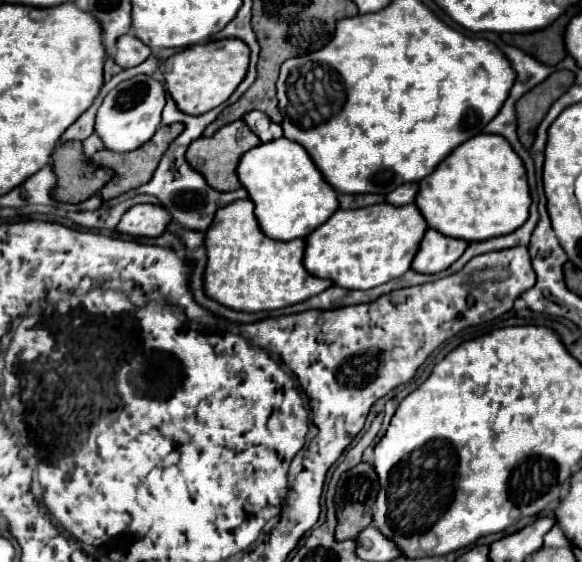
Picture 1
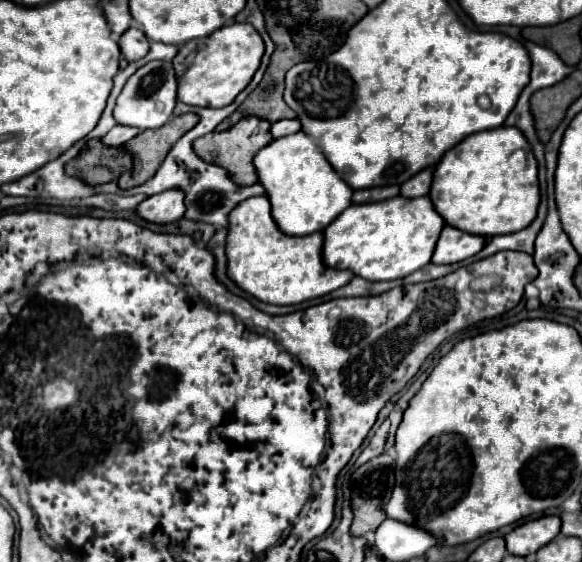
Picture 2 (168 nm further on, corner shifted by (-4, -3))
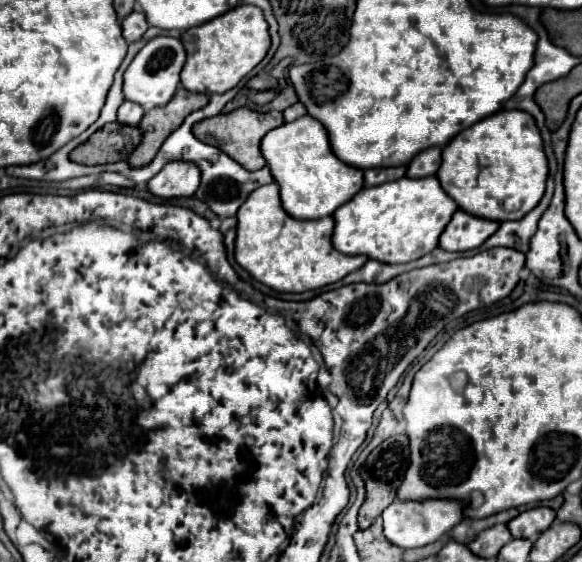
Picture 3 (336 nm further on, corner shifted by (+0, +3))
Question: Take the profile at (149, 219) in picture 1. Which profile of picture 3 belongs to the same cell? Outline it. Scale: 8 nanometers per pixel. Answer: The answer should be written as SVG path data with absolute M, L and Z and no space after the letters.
M175 160L163 166L163 170L151 178L149 190L159 198L193 196L201 184L201 170L193 162Z

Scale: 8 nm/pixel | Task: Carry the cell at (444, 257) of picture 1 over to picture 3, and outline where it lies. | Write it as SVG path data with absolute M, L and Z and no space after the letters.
M457 210L443 230L439 238L439 246L449 252L457 250L471 250L481 246L491 234L495 234L499 228L499 222L489 222L485 218L477 218L473 214L467 214L465 210Z

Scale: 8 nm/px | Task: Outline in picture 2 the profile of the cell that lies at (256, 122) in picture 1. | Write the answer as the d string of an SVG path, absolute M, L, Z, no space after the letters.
M279 120L279 122L273 122L271 128L269 128L269 134L273 136L273 140L277 138L283 138L283 136L289 136L289 134L295 134L301 130L301 124L299 120Z

